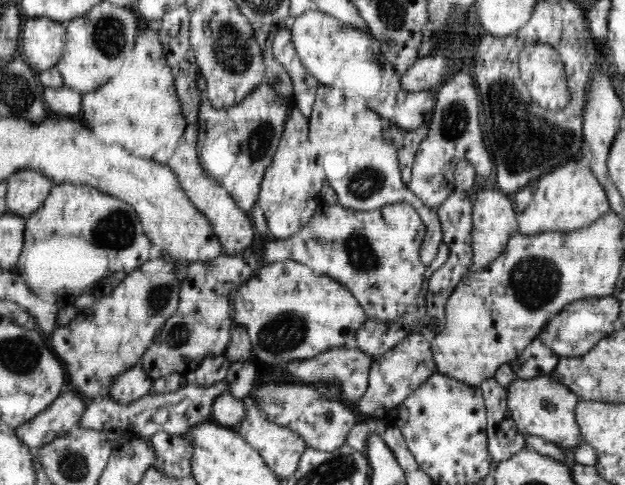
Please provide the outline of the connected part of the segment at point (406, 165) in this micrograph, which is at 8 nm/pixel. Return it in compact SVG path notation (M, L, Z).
M392 126L390 132L392 133L393 146L396 148L398 155L402 182L408 187L412 181L412 168L416 151L420 143L428 136L429 128L424 126L416 131L408 132Z

